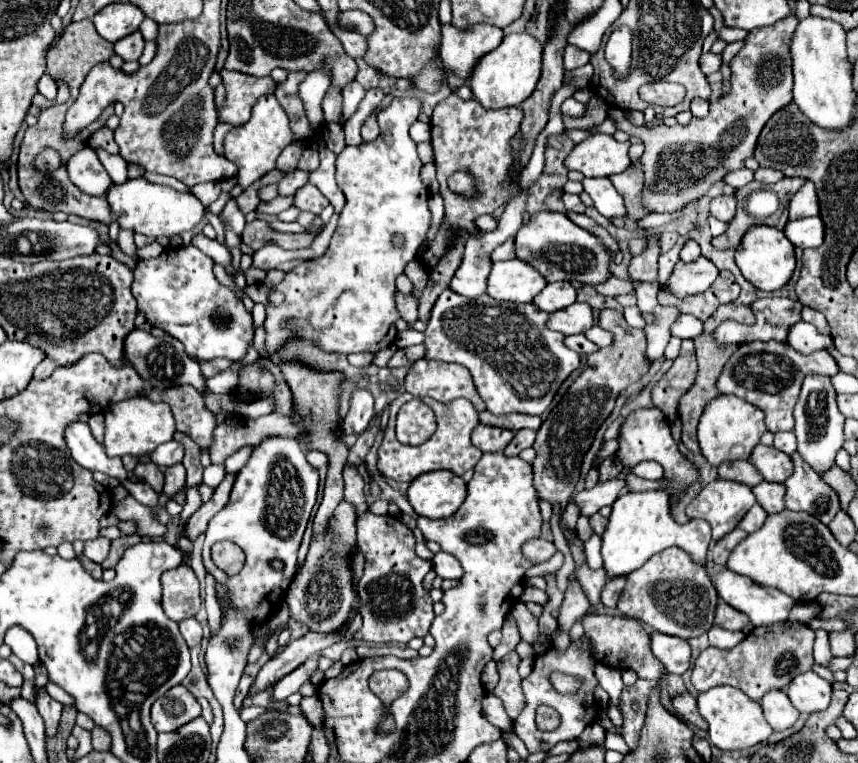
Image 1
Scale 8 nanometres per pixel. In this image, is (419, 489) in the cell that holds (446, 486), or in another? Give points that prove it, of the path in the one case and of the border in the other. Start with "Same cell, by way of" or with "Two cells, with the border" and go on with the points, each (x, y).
Same cell, by way of (433, 489)

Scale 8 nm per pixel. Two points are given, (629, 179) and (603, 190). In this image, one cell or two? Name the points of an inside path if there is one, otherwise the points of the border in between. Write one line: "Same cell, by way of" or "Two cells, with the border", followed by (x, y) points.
Two cells, with the border (609, 177), (609, 179), (612, 181), (612, 184), (614, 185), (614, 188), (616, 188), (616, 190), (622, 195), (627, 210), (627, 218), (612, 219)

